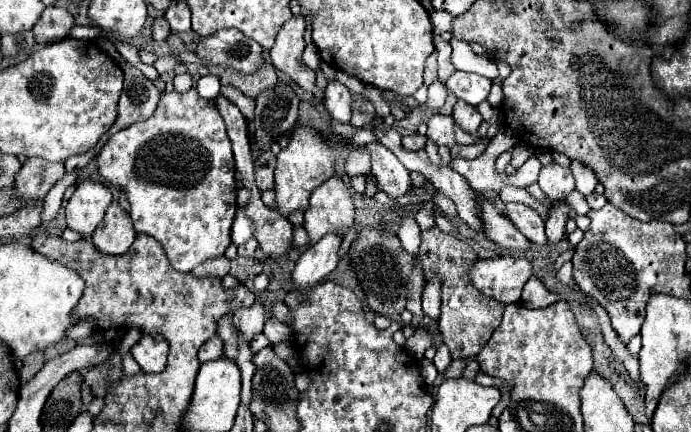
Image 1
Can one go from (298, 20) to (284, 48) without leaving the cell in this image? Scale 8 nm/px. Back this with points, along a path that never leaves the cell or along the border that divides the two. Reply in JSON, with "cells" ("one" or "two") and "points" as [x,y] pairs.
{"cells":"one","points":[[288,32]]}

